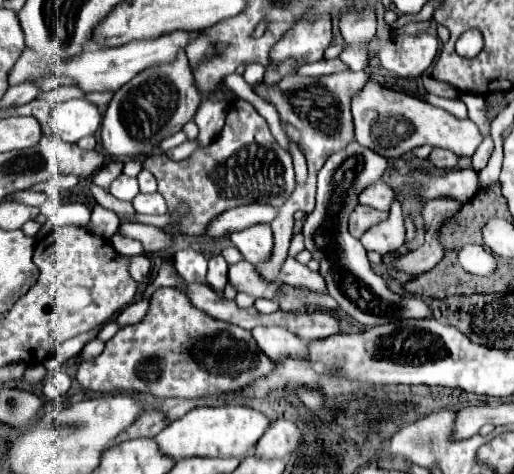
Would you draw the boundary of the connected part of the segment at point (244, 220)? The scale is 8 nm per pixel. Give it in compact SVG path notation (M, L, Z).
M270 205L234 207L222 213L222 217L214 217L214 221L210 221L210 225L206 227L204 235L210 239L218 239L234 231L246 229L250 225L256 225L256 223L270 223L274 217L276 217L276 209Z

